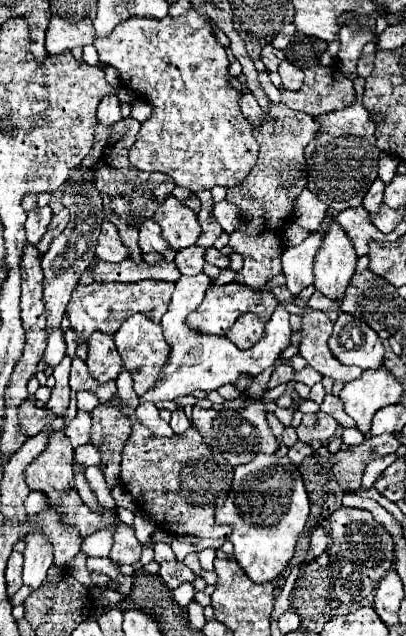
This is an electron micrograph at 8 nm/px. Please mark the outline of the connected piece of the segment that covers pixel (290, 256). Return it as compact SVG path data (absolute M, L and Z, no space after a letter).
M326 212L320 228L316 232L310 232L310 236L292 248L286 248L282 254L282 266L286 276L286 288L298 296L302 288L310 286L314 282L314 256L318 254L318 248L326 236L326 228L332 224L332 212Z

